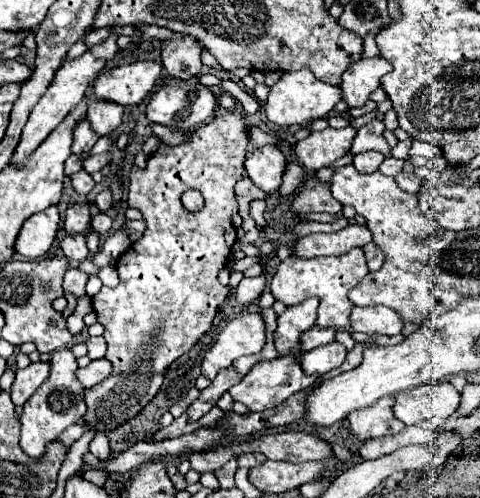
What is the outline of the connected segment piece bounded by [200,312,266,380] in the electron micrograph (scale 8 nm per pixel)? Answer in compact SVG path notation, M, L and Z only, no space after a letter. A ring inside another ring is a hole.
M260 312L244 314L226 324L218 340L202 360L202 376L212 380L218 370L228 368L236 358L256 354L266 344L266 322Z

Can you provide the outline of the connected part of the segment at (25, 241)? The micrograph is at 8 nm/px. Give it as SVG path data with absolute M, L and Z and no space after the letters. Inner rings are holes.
M48 206L46 210L32 214L20 228L14 246L16 252L30 260L44 256L56 238L58 222L60 222L58 206Z

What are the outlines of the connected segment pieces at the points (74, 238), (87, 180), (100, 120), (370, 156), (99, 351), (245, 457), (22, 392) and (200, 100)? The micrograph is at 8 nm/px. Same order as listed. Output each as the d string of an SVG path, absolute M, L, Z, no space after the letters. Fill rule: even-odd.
M72 234L72 236L66 236L60 244L64 256L72 262L72 264L78 264L82 260L86 260L90 256L88 248L86 248L86 240L84 240L84 234Z
M80 170L72 176L72 186L78 194L88 194L94 188L94 180L86 170Z
M94 82L90 84L90 88L86 90L86 100L88 100L88 120L94 128L96 134L106 136L110 134L114 128L120 126L122 120L122 112L124 106L116 104L116 102L108 102L108 100L100 100L94 96Z
M370 150L370 152L360 152L360 154L356 154L354 156L354 168L358 168L360 172L374 172L374 170L378 170L378 166L382 164L382 160L384 160L384 154L380 154L380 152L374 152L374 150Z
M104 336L88 338L88 340L86 340L86 346L88 346L88 356L90 356L92 360L102 358L102 356L106 354L106 340L104 340Z
M250 452L250 454L242 454L242 458L238 458L238 466L240 468L254 468L254 466L258 466L258 464L262 464L262 462L266 462L266 456L262 456L262 454L256 454L256 452Z
M34 362L24 370L16 372L16 380L12 384L12 400L16 406L22 406L48 378L50 364L48 362Z
M160 86L148 106L146 116L150 122L176 128L180 132L192 132L210 120L216 110L214 94L202 86Z

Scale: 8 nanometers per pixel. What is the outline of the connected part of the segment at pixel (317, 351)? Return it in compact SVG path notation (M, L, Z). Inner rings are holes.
M338 342L326 344L326 346L318 346L310 352L306 352L302 356L302 370L306 374L314 374L314 376L322 376L334 368L338 368L342 362L346 360L346 348Z

